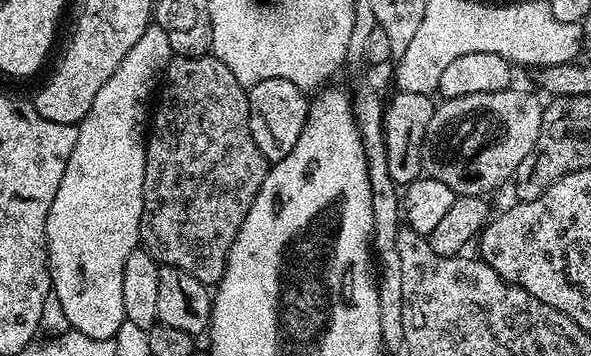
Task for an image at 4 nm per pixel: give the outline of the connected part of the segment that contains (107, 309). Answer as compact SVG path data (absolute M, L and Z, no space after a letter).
M150 24L142 36L138 36L138 44L134 44L134 48L130 48L130 52L126 52L126 56L122 56L122 64L118 64L118 68L114 68L114 76L110 76L110 80L106 80L106 84L102 84L102 88L98 88L98 96L94 96L94 104L90 104L90 112L86 112L86 116L76 126L78 132L78 140L74 140L74 152L70 152L70 160L66 164L66 172L62 172L62 184L58 184L58 192L54 196L54 204L50 208L48 213L48 268L52 275L52 292L58 296L58 301L62 304L62 309L66 314L66 320L68 321L71 329L82 332L82 336L90 336L94 340L106 340L107 338L115 339L116 333L119 332L120 326L125 325L124 309L122 308L122 268L126 264L126 256L130 256L130 252L134 252L138 249L138 243L140 242L140 217L142 216L142 208L144 207L144 147L146 145L146 126L140 121L145 121L146 115L150 110L150 102L148 106L148 93L155 91L158 86L158 79L163 75L164 69L168 66L168 61L174 57L172 49L170 48L170 40L166 40L166 32L162 32L162 28L155 24Z

